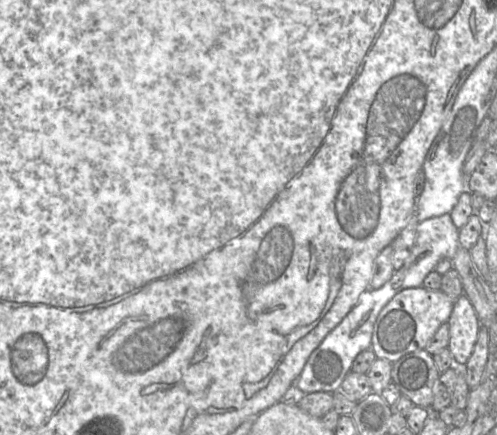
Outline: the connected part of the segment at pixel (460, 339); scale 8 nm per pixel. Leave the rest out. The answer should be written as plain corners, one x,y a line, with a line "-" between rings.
462,294
454,301
448,319
449,345
455,365
464,367
470,358
481,327
477,313
469,298

